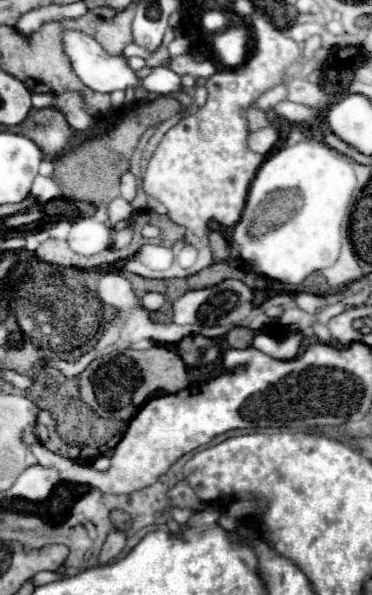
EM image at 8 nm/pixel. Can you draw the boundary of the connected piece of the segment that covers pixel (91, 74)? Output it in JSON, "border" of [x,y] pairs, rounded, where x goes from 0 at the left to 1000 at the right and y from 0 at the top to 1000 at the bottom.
{"border":[[[175,54],[169,57],[175,87],[202,114],[202,124],[223,134],[228,145],[261,155],[309,155],[309,151],[341,151],[341,148],[379,148],[384,134],[368,128],[368,121],[347,111],[336,94],[293,94],[266,71],[255,71],[245,61],[223,54]]]}

